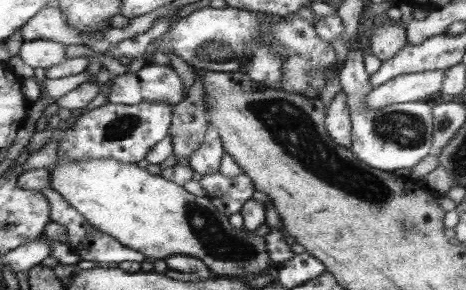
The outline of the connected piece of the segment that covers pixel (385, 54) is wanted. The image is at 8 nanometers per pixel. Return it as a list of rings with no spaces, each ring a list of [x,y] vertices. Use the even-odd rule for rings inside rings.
[[[400,22],[389,25],[380,24],[375,28],[371,38],[371,54],[385,62],[393,58],[408,43],[406,29]]]

